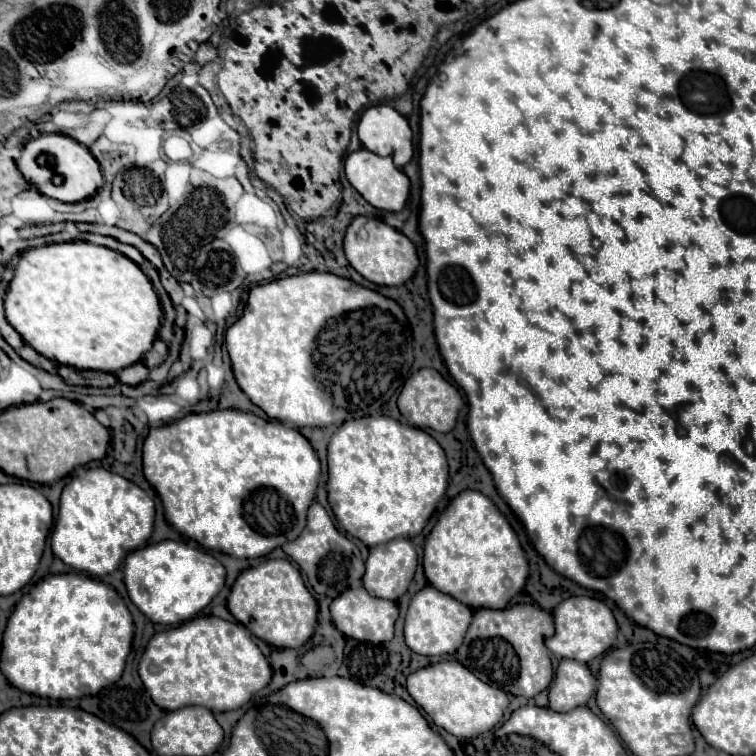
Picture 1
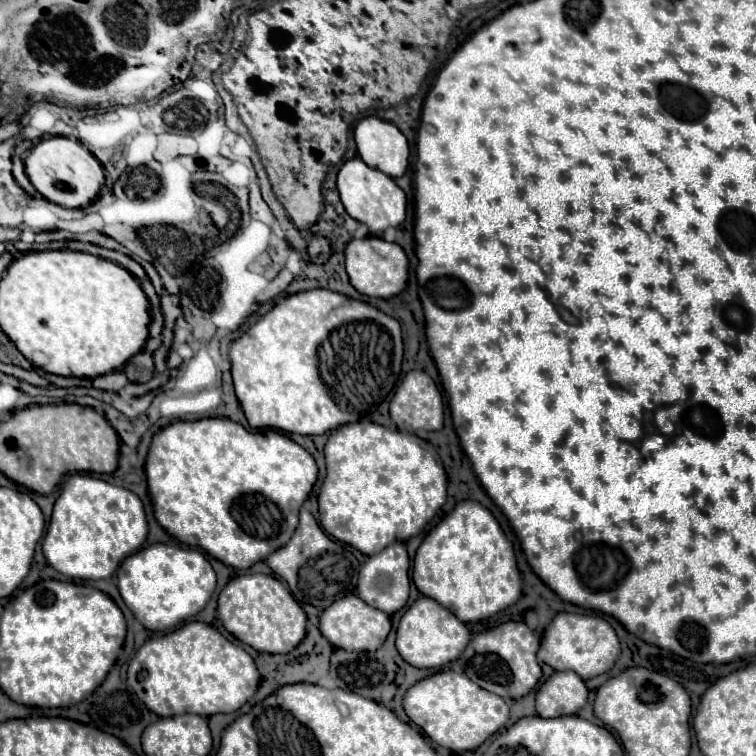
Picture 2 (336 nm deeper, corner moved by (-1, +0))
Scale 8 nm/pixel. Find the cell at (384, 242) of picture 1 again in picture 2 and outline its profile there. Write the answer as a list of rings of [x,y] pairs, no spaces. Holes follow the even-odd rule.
[[[364,237],[364,239],[352,239],[346,245],[346,273],[350,277],[352,287],[368,297],[380,297],[390,299],[398,295],[406,287],[408,279],[408,259],[400,245],[388,243],[380,237]]]

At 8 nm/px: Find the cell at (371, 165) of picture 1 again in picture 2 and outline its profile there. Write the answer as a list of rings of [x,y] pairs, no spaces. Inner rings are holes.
[[[360,157],[348,159],[340,167],[336,187],[338,187],[338,195],[340,195],[340,201],[346,209],[346,213],[352,219],[366,225],[370,235],[374,235],[374,237],[382,237],[382,233],[388,227],[398,227],[406,217],[406,195],[404,195],[404,191],[394,183],[392,177],[380,173],[378,169],[368,167]]]

